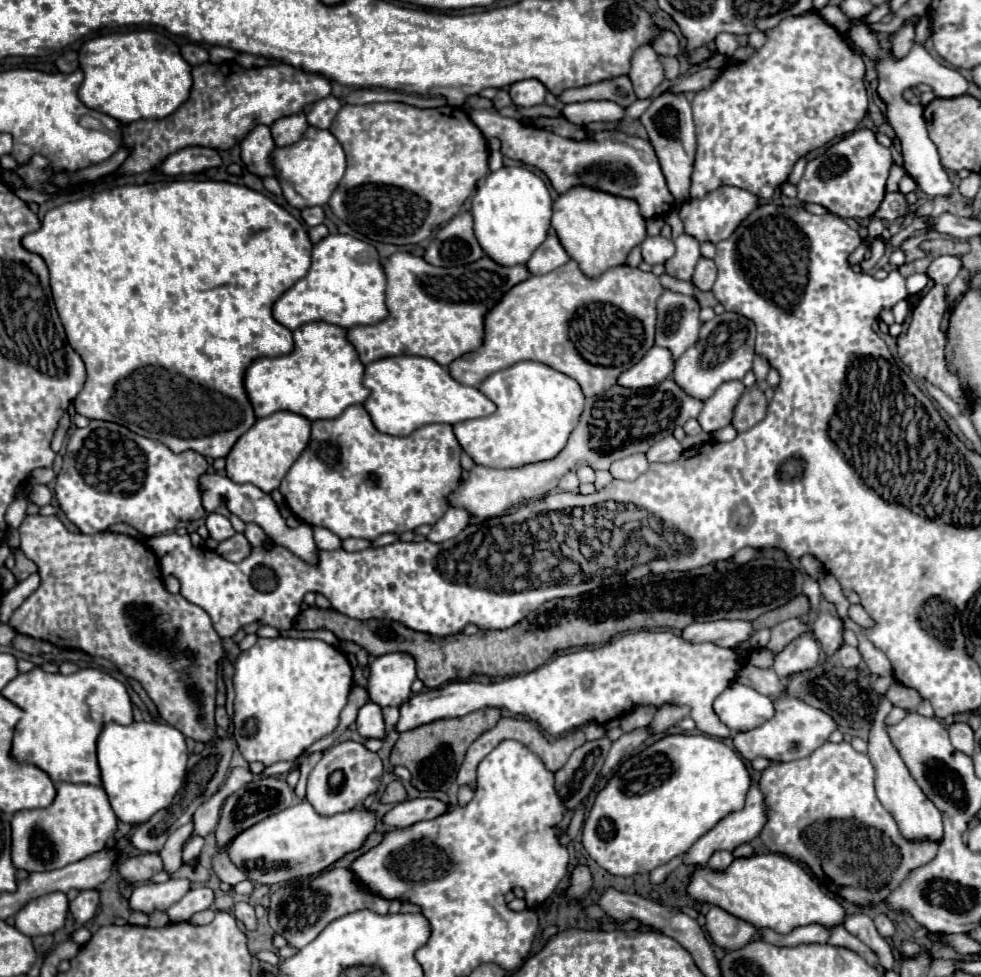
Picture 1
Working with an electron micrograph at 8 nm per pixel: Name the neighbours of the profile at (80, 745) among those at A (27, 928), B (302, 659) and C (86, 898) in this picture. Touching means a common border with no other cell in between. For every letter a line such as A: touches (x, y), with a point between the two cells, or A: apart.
A: apart
B: apart
C: apart

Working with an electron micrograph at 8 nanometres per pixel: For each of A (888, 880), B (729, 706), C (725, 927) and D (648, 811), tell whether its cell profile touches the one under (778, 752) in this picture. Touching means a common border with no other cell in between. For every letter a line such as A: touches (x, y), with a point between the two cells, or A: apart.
A: touches (802, 757)
B: touches (762, 723)
C: apart
D: touches (736, 751)

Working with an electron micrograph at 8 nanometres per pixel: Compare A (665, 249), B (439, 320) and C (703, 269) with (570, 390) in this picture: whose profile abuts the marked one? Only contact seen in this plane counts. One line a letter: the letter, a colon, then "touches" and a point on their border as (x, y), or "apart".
A: apart
B: apart
C: apart

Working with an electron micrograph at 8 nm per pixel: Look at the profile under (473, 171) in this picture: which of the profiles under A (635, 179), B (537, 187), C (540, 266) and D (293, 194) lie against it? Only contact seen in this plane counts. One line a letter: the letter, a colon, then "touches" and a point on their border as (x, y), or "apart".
A: touches (476, 125)
B: touches (477, 184)
C: apart
D: touches (345, 163)

